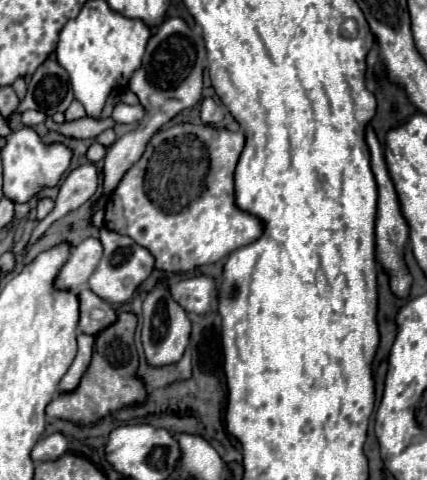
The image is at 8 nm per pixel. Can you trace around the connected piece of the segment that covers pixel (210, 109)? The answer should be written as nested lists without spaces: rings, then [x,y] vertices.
[[[211,97],[203,99],[203,103],[201,103],[201,121],[207,125],[215,125],[215,123],[223,121],[223,109]]]

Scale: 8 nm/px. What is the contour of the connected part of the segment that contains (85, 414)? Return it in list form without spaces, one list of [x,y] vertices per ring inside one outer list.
[[[123,311],[117,315],[117,321],[105,327],[103,331],[97,333],[95,337],[95,349],[93,349],[93,359],[87,367],[87,371],[81,377],[81,383],[73,391],[63,391],[59,393],[49,405],[47,405],[47,415],[51,417],[63,417],[73,423],[93,423],[109,413],[119,411],[121,407],[127,407],[131,403],[141,403],[145,401],[145,385],[135,377],[137,371],[137,351],[135,351],[135,327],[137,327],[137,317],[129,311]]]

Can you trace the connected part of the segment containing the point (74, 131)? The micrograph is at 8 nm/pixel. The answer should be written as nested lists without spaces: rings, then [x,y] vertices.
[[[85,116],[75,121],[65,121],[62,124],[57,124],[51,117],[47,117],[45,125],[49,130],[56,131],[71,138],[88,139],[97,137],[104,130],[115,126],[116,123],[110,117],[105,120],[97,120]]]

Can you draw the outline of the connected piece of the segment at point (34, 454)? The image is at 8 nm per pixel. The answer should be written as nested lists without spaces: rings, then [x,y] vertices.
[[[53,433],[45,439],[41,439],[33,451],[31,451],[31,459],[33,461],[51,461],[51,459],[57,459],[59,455],[67,453],[69,451],[69,441],[65,435],[61,433]]]

